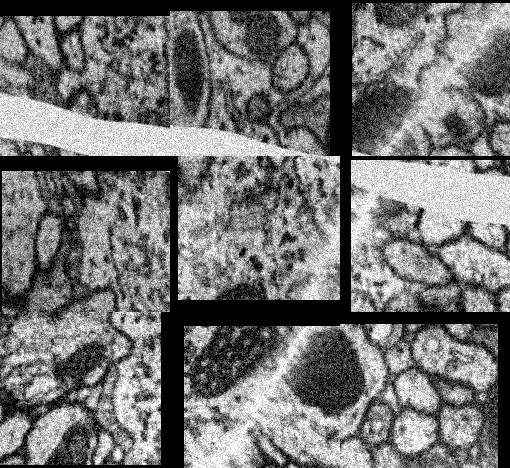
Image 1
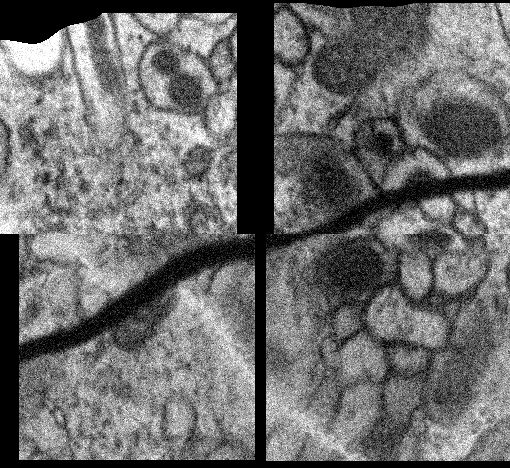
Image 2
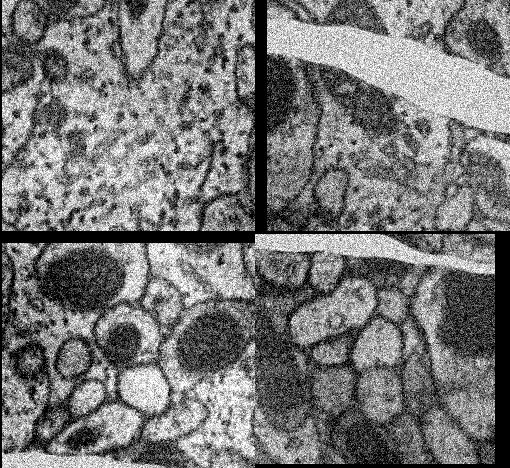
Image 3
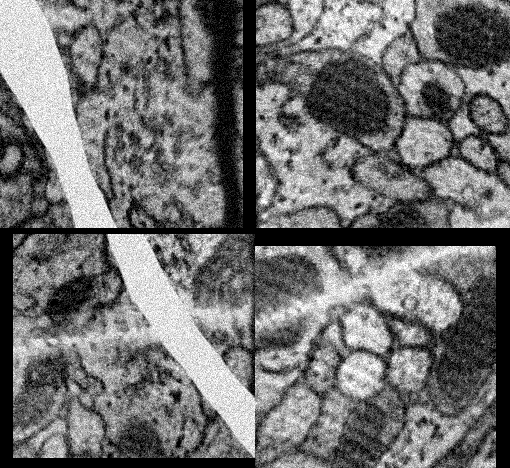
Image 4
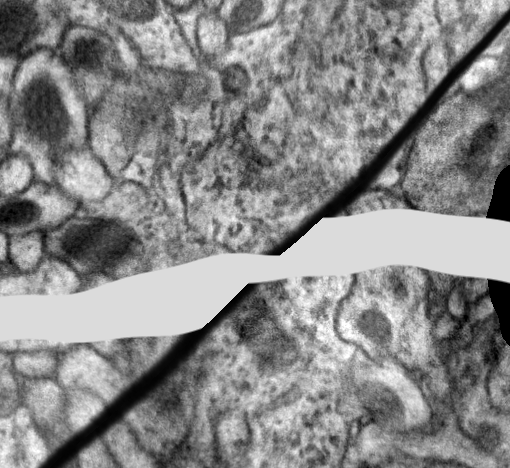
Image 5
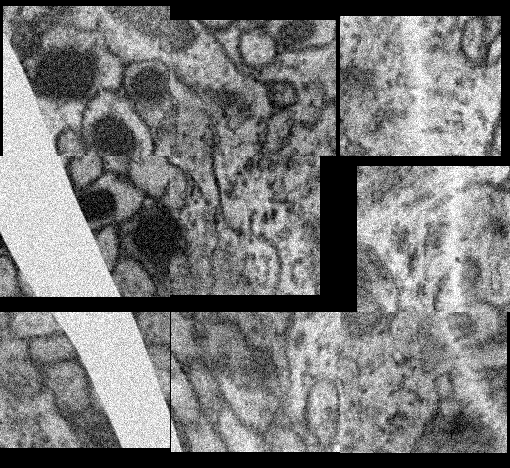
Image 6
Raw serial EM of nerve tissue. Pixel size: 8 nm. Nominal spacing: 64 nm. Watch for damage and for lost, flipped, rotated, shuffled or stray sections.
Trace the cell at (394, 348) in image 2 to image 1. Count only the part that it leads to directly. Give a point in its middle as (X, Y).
(457, 394)

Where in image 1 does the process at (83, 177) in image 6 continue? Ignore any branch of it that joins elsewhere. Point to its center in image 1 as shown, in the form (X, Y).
(487, 228)

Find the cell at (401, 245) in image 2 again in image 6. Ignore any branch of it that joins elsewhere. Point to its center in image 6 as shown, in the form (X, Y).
(112, 199)

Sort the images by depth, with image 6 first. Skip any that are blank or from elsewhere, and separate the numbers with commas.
6, 5, 2, 3, 4, 1

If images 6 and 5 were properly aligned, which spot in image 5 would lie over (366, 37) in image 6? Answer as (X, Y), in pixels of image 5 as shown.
(314, 9)

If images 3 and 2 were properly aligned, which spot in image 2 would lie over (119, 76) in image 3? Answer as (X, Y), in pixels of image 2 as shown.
(129, 172)

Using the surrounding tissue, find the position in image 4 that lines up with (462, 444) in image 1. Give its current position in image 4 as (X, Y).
(414, 385)

